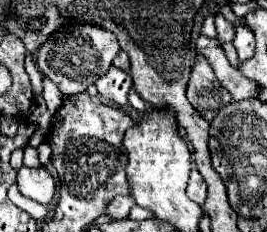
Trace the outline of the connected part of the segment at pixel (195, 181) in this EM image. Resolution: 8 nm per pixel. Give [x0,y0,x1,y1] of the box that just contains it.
[188,167,206,205]

